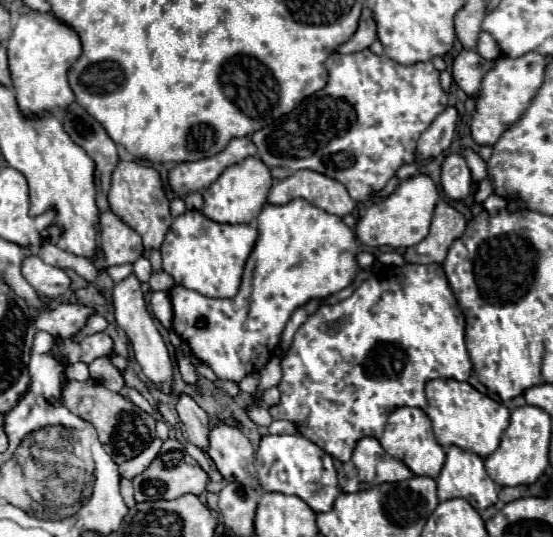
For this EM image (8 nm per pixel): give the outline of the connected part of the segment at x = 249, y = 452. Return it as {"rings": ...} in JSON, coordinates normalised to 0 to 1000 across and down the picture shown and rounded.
{"rings":[[[407,786],[385,793],[378,804],[374,845],[385,853],[407,894],[461,901],[458,834],[432,797]]]}

